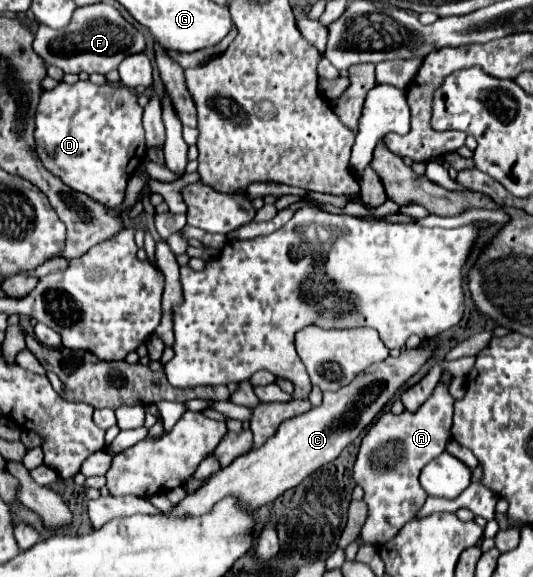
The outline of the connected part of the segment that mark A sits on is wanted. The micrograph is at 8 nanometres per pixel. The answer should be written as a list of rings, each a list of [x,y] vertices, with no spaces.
[[[440,380],[434,394],[414,414],[382,414],[362,440],[358,460],[354,464],[354,480],[366,492],[364,502],[368,504],[368,518],[362,526],[362,540],[372,546],[392,540],[404,524],[416,518],[428,498],[418,476],[430,460],[444,452],[446,442],[450,440],[454,398],[448,392],[448,384],[450,380]]]

